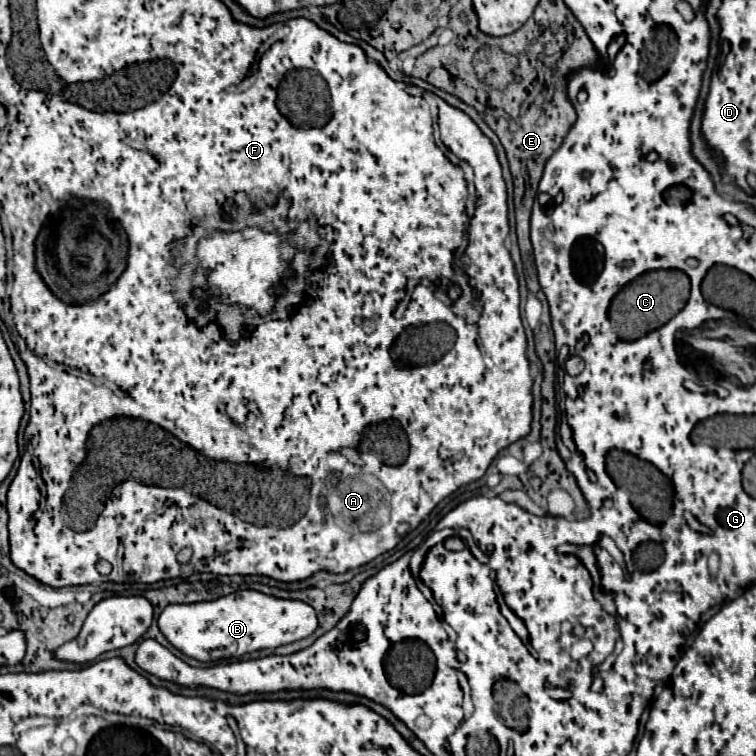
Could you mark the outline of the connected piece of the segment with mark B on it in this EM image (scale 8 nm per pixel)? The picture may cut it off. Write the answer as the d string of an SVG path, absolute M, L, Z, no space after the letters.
M237 591L215 601L167 605L158 617L166 639L183 654L209 663L221 657L241 657L259 649L275 649L309 637L317 629L313 607L303 601L275 599L259 591Z

